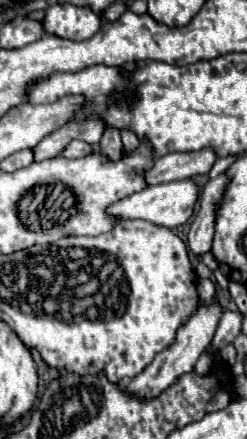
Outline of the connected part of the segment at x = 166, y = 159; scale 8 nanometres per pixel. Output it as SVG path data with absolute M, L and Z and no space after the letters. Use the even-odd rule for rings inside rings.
M202 149L198 153L170 153L154 161L152 169L144 173L146 185L158 185L166 181L188 179L192 175L206 175L212 169L216 155L212 149Z

